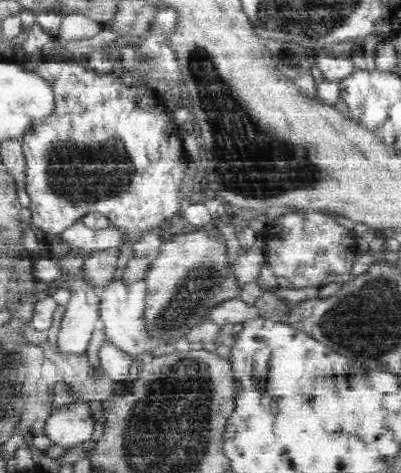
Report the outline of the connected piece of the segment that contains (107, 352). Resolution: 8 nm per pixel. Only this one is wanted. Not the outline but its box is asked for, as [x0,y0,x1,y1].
[97,342,135,381]

